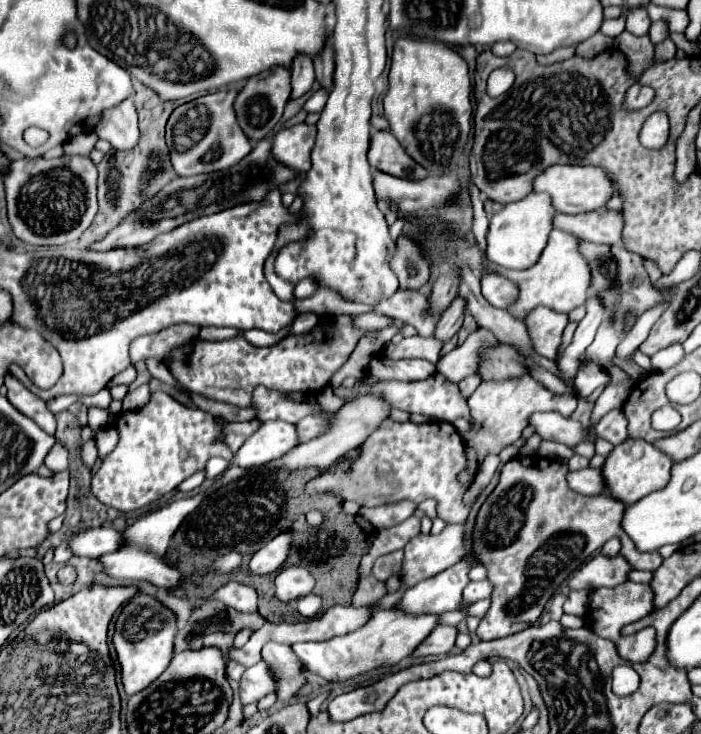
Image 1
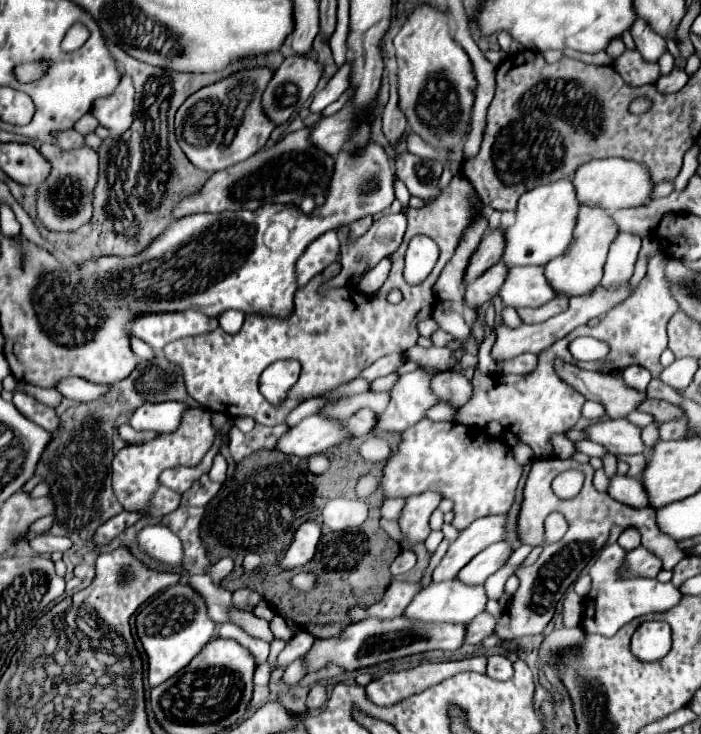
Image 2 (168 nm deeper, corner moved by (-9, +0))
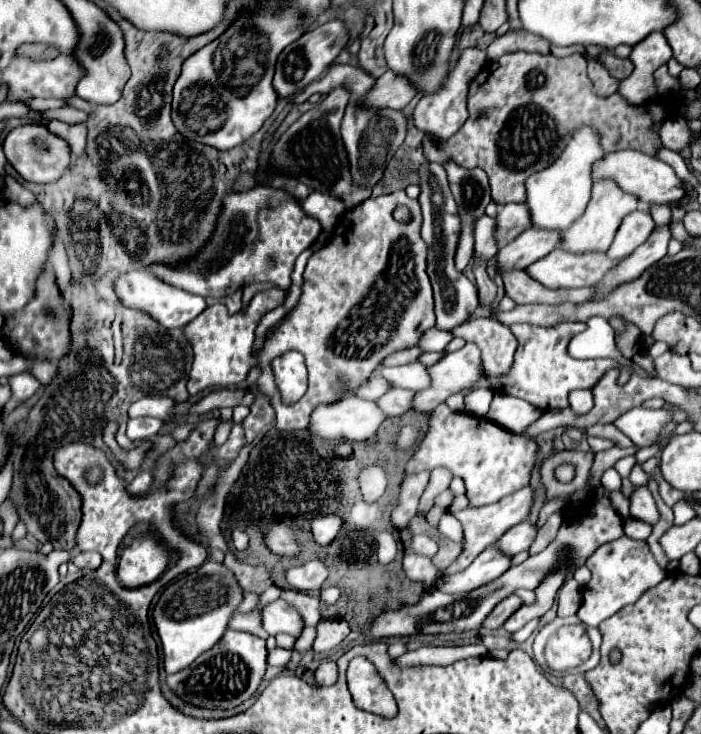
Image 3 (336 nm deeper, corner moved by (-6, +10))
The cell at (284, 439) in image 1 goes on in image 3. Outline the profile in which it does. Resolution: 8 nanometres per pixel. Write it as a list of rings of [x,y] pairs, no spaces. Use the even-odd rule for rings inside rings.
[[[347,397],[331,405],[319,405],[313,411],[309,433],[321,439],[337,441],[369,441],[377,435],[377,429],[387,415],[375,401]]]

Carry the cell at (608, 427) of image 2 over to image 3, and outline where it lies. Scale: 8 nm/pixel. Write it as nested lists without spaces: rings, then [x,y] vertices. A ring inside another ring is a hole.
[[[635,407],[627,413],[623,413],[615,421],[615,427],[621,429],[635,445],[649,447],[659,439],[663,427],[669,421],[671,421],[671,411],[667,411],[667,409]]]

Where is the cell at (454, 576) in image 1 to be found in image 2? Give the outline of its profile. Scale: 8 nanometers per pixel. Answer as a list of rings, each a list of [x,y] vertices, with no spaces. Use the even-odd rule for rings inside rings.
[[[494,543],[480,551],[466,567],[460,569],[456,579],[468,585],[482,585],[494,571],[498,571],[504,561],[510,557],[510,545]]]

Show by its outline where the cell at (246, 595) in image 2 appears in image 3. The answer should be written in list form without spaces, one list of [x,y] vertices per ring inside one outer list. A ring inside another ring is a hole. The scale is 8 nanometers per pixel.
[[[229,551],[225,555],[225,567],[231,569],[237,577],[237,581],[241,583],[243,589],[249,589],[251,593],[257,593],[261,595],[265,589],[269,589],[273,585],[271,577],[269,577],[269,571],[263,567],[263,565],[245,565],[245,563],[239,563],[237,557]]]

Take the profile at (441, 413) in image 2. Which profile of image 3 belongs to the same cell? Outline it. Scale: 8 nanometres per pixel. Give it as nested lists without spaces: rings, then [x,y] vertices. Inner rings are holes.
[[[477,387],[477,389],[473,389],[473,391],[467,393],[467,397],[465,397],[465,409],[469,413],[475,413],[477,417],[485,417],[487,411],[489,411],[491,399],[493,399],[493,393],[489,389]]]

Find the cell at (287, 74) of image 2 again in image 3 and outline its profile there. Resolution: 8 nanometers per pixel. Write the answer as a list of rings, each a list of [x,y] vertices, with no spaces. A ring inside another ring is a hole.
[[[331,19],[331,21],[323,23],[321,27],[307,31],[295,43],[287,45],[279,55],[277,71],[275,71],[275,79],[273,79],[273,87],[275,87],[277,95],[289,97],[289,95],[297,93],[297,89],[301,91],[311,81],[319,79],[323,75],[323,71],[329,69],[329,65],[337,59],[337,55],[347,47],[347,41],[349,41],[349,31],[347,31],[345,23],[339,19]]]

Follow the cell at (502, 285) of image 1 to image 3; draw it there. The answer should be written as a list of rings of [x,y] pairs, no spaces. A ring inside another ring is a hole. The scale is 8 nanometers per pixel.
[[[557,249],[553,253],[549,253],[547,257],[539,259],[537,263],[529,265],[527,273],[551,289],[559,289],[559,287],[579,289],[579,287],[597,285],[597,281],[601,281],[601,277],[605,277],[605,273],[609,273],[609,269],[615,269],[621,261],[623,259],[609,261],[609,257],[605,257],[605,253],[583,253],[583,255],[579,255],[579,253],[565,253],[565,249]]]

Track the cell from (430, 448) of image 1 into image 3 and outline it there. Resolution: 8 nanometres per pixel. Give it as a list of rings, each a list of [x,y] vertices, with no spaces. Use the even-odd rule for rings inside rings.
[[[445,403],[431,411],[429,431],[419,449],[407,463],[407,475],[423,469],[447,467],[453,475],[463,477],[467,497],[473,507],[489,505],[513,491],[529,485],[531,471],[537,459],[537,441],[527,435],[517,435],[505,427],[471,413],[455,413]]]

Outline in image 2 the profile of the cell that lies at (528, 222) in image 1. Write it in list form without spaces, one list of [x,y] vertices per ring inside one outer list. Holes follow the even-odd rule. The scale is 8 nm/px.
[[[560,179],[556,183],[534,187],[532,191],[526,191],[516,207],[516,223],[504,229],[506,247],[502,253],[502,261],[506,267],[516,265],[540,265],[544,267],[550,259],[562,255],[570,241],[572,241],[572,229],[576,223],[578,213],[578,201],[570,179]]]

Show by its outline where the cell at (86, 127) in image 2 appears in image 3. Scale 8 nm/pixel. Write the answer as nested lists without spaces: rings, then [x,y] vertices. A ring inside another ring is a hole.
[[[33,98],[24,102],[28,107],[43,111],[46,109],[56,109],[64,106],[66,102],[64,100],[58,99],[41,99],[41,98]]]

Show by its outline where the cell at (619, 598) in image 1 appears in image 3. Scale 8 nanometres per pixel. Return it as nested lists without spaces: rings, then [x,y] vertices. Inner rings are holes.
[[[625,535],[617,541],[601,545],[589,557],[587,569],[591,571],[591,581],[583,587],[583,603],[577,611],[577,617],[591,627],[597,627],[601,621],[613,617],[621,607],[635,603],[647,589],[661,583],[667,575],[667,571],[657,565],[645,541],[635,541]]]

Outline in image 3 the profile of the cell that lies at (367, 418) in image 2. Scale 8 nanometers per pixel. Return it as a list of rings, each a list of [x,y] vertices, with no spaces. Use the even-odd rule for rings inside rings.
[[[391,389],[391,391],[385,393],[381,399],[377,399],[377,403],[379,403],[379,407],[381,407],[389,417],[403,415],[405,411],[411,409],[415,393],[417,393],[417,391],[411,391],[411,389]]]

